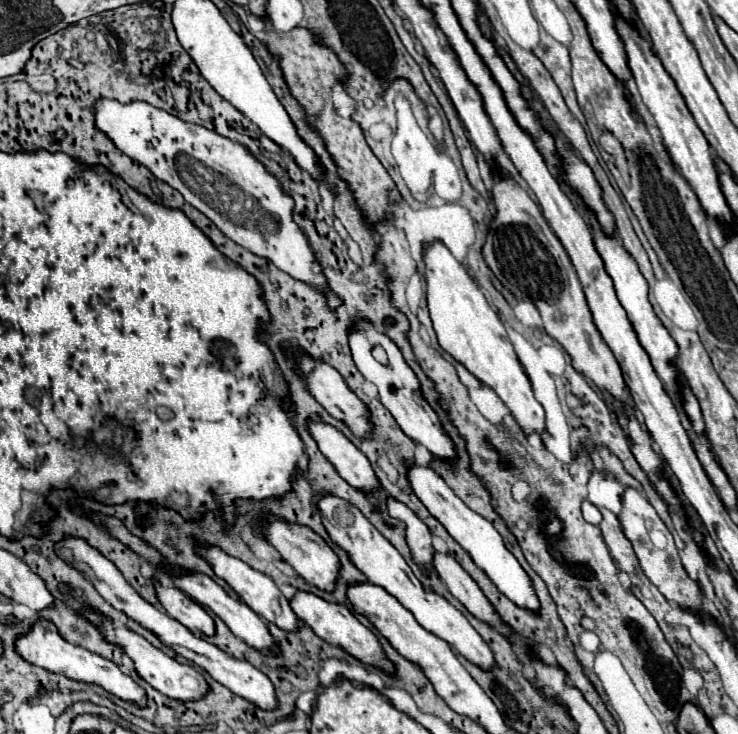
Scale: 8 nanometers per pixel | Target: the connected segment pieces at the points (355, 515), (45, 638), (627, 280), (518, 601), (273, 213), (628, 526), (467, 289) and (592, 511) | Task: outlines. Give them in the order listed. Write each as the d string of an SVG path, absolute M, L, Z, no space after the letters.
M322 496L320 514L322 514L324 526L326 526L326 532L330 534L330 538L350 554L352 562L356 564L358 570L362 570L366 574L368 582L372 582L376 586L382 586L406 610L410 610L414 614L416 622L422 628L426 628L434 636L446 640L450 644L450 648L454 652L462 654L468 662L476 664L482 670L492 670L494 668L496 660L494 660L494 654L492 654L490 646L472 628L472 624L466 620L466 616L460 610L456 610L442 596L434 594L432 590L424 590L422 584L418 582L418 578L412 574L410 566L404 564L404 558L400 556L400 552L396 552L396 548L392 548L392 544L388 544L388 540L366 520L366 516L356 506L348 504L346 500L340 500L336 496Z
M38 620L34 624L34 630L30 630L30 634L20 636L20 640L16 640L16 652L20 652L20 656L24 656L24 660L28 660L30 664L36 664L36 666L46 668L46 670L56 672L56 674L64 674L64 676L68 676L72 680L78 680L78 682L88 682L88 684L102 686L106 692L114 694L116 698L120 698L124 702L132 702L140 708L146 706L144 688L140 688L128 674L122 674L120 668L114 662L110 662L110 660L106 660L106 658L102 658L94 652L88 652L80 646L74 646L74 644L66 642L58 634L58 630L52 622Z
M562 182L562 190L572 198L572 202L576 204L576 208L584 214L584 218L586 218L590 230L592 230L594 246L596 246L596 250L598 250L598 254L600 254L600 258L602 258L602 262L604 262L606 274L608 274L608 276L612 278L612 282L614 282L616 296L618 296L622 308L624 308L626 314L628 314L628 320L630 320L630 324L632 324L632 328L634 328L634 332L636 332L636 336L638 336L640 346L646 350L646 354L648 354L648 358L650 358L650 362L652 362L652 366L654 366L654 372L658 374L658 378L660 378L662 384L664 384L664 390L672 396L676 410L678 410L678 412L684 412L684 410L682 410L682 406L684 406L682 388L688 384L688 380L686 380L686 376L682 374L682 370L680 370L678 364L676 364L676 360L678 360L678 344L676 344L674 338L668 334L668 330L664 328L664 324L660 322L660 318L656 316L656 312L654 312L654 308L652 308L652 304L650 304L650 300L648 300L648 284L646 284L646 280L644 280L644 276L642 276L642 272L640 272L636 260L630 256L630 252L624 248L622 240L620 240L618 236L606 236L606 234L602 232L602 226L598 224L594 212L584 206L582 198L580 198L576 192L572 192L570 186L566 186L566 184Z
M412 466L410 472L408 472L408 480L410 480L410 486L414 488L416 496L422 500L422 504L432 512L432 516L436 516L436 520L440 520L444 524L448 534L470 554L470 558L476 562L476 566L480 566L486 572L486 576L494 582L494 586L508 600L512 600L518 608L524 608L528 612L538 614L540 612L540 600L538 600L536 590L532 586L532 580L526 574L526 570L520 566L520 562L512 556L512 552L504 546L504 540L496 532L496 528L486 518L482 518L480 514L470 510L446 486L446 482L432 468L428 468L428 466Z
M108 98L96 100L94 102L94 126L100 132L104 132L120 152L144 164L158 180L176 188L184 196L184 200L192 204L196 210L200 210L202 214L206 214L222 230L224 236L228 236L242 248L250 250L252 254L270 260L276 268L284 270L292 278L312 286L316 292L320 292L326 298L328 310L336 312L336 308L342 304L342 300L330 290L328 280L308 242L306 232L292 218L292 212L294 212L292 196L282 190L280 180L274 174L270 174L266 166L256 156L252 156L244 144L230 140L226 136L220 136L216 130L208 130L204 126L184 122L178 116L168 114L166 110L160 110L160 108L144 110L144 102L138 102L138 100L128 102L128 104L122 104L118 100L108 100Z
M626 486L624 494L622 494L622 510L616 516L620 520L620 528L622 528L624 536L630 540L630 544L636 552L642 572L664 594L664 598L680 604L682 608L704 608L704 612L712 612L712 616L716 616L720 620L720 612L714 606L714 602L710 602L702 594L700 586L688 578L688 574L680 562L680 556L674 546L674 538L672 538L670 530L664 526L664 522L660 520L660 516L652 508L652 504L646 500L646 496L642 496L638 490Z
M434 240L424 250L424 266L424 278L428 284L428 310L440 346L506 402L524 432L542 434L544 408L540 408L532 394L532 386L528 384L528 376L524 376L524 370L508 340L504 324L486 302L474 278L440 240Z
M588 500L582 504L582 514L584 514L586 522L590 522L590 524L594 524L594 526L598 526L598 524L602 522L602 514L600 514L600 510L598 510L594 504L590 504Z

